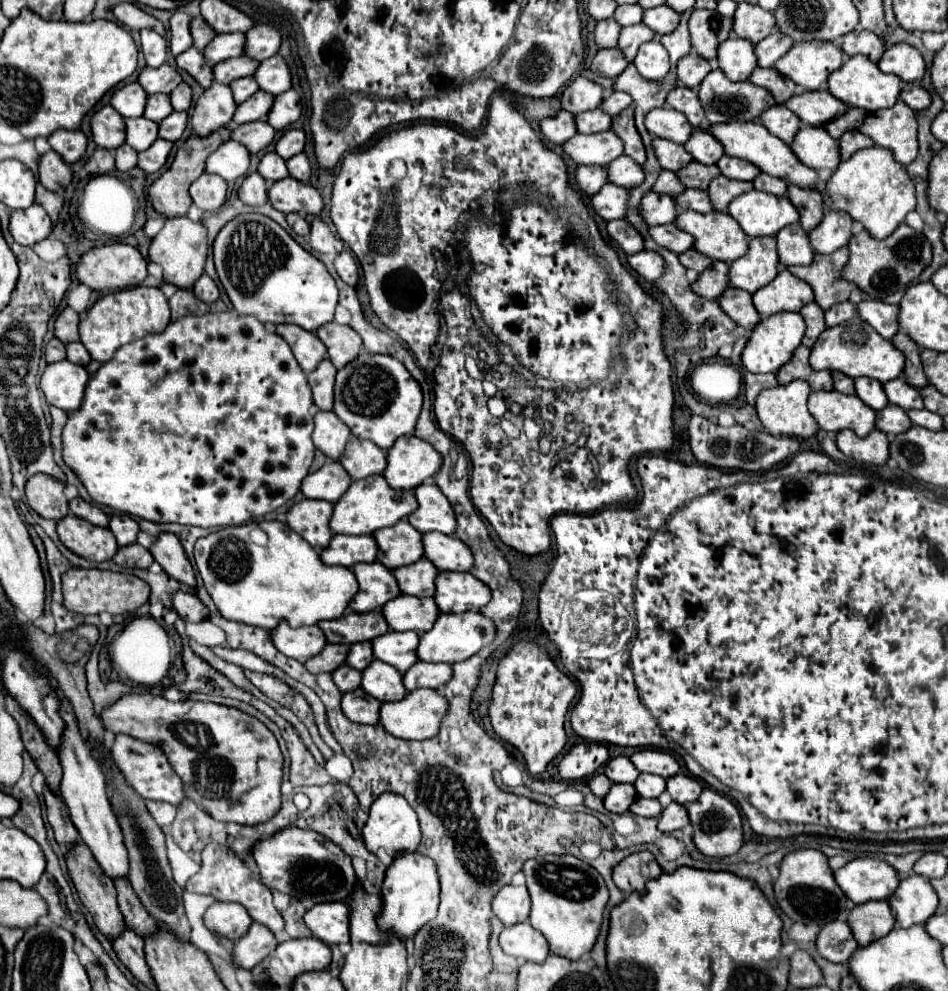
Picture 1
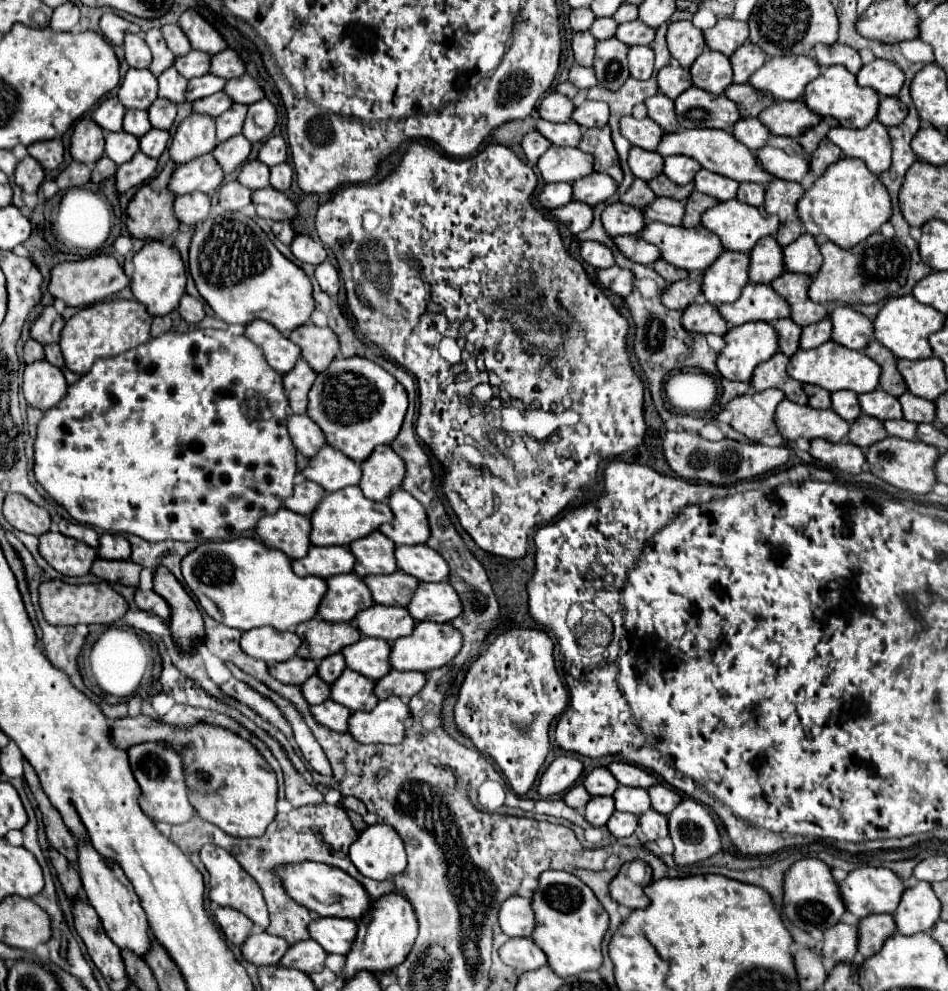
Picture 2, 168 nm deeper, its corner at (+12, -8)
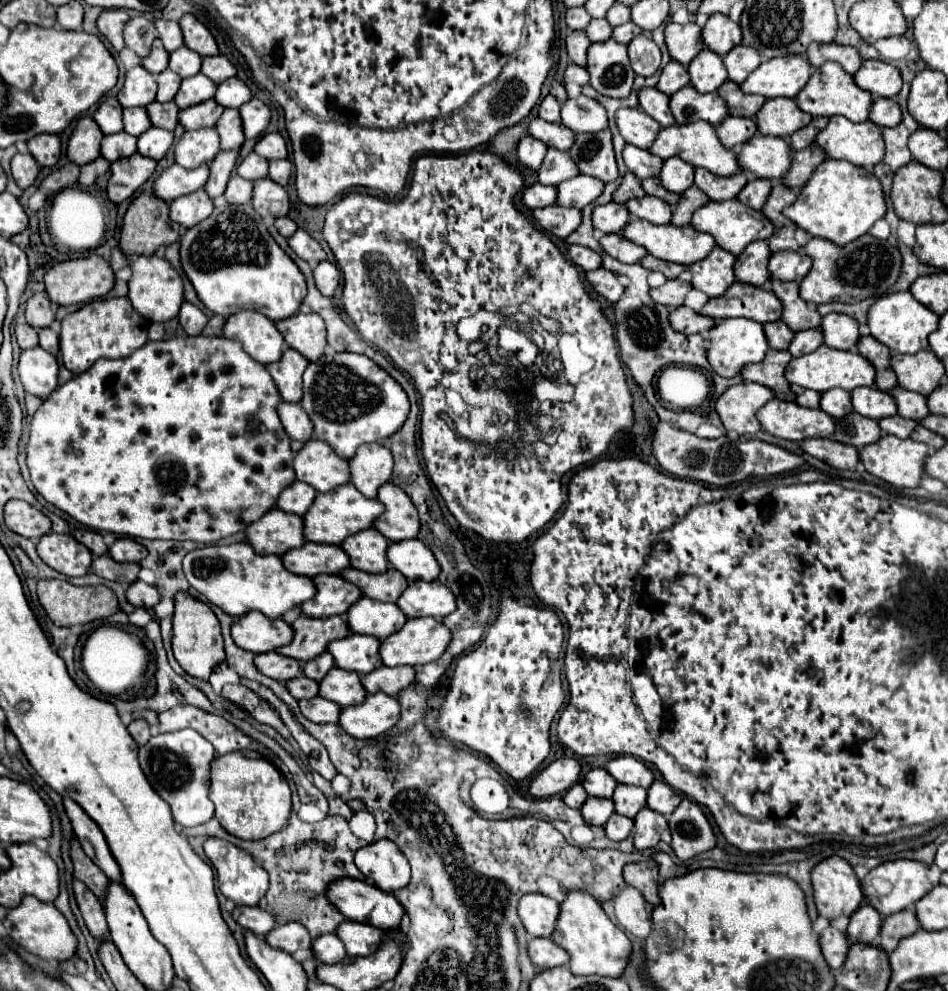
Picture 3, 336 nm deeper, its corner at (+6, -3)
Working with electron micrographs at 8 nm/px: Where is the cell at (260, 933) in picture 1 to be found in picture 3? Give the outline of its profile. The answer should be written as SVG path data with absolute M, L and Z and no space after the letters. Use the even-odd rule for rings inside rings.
M287 922L275 926L267 936L265 942L273 948L279 948L290 954L296 961L302 963L312 955L311 942L307 928L299 922Z

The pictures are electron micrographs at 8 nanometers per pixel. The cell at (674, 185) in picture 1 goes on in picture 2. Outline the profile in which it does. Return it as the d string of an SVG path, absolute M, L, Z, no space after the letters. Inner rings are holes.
M635 179L635 181L631 183L631 187L627 189L627 193L623 193L623 195L619 197L621 203L633 205L633 207L637 207L637 209L643 209L643 207L649 205L653 199L655 199L655 193L651 193L651 189L647 187L647 183L641 181L641 179Z

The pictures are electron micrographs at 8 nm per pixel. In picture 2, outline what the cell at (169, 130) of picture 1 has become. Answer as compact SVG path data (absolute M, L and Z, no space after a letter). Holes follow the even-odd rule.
M151 129L149 133L145 133L145 135L139 139L139 149L141 149L147 157L157 159L157 157L165 151L167 141L169 141L169 133L167 133L167 131Z

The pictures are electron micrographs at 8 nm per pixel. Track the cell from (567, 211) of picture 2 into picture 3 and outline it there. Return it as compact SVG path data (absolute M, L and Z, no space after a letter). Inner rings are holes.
M553 204L549 208L537 208L533 210L533 214L543 230L549 230L561 238L567 238L581 224L579 208L563 208L563 206Z

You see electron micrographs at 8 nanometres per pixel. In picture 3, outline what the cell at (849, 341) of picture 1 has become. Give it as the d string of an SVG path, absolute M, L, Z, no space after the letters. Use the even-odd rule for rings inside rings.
M823 344L811 354L793 358L787 364L785 378L791 384L799 384L803 388L811 388L811 390L817 390L817 392L825 392L829 388L843 388L843 390L851 392L853 388L859 388L859 386L873 386L875 372L873 372L873 364L869 364L869 360L865 360L865 356L861 356L857 352L849 352L849 350L827 348Z

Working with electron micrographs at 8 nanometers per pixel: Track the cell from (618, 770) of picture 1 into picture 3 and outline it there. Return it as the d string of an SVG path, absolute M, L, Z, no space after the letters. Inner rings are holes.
M593 768L593 770L583 778L583 786L585 786L585 790L587 790L589 796L611 798L617 782L613 780L613 776L611 776L605 768Z

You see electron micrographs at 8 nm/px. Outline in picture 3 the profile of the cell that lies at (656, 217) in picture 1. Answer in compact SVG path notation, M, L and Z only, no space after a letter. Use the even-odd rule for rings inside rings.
M609 202L605 206L597 206L593 210L593 226L595 230L609 234L609 232L623 232L623 228L629 224L631 214L625 204Z

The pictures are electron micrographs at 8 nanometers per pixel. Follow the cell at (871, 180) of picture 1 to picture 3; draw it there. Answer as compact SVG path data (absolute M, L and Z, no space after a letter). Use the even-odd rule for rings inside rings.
M825 160L805 184L797 202L785 208L785 216L791 218L799 228L811 232L817 238L833 240L839 246L845 246L859 236L867 234L871 226L883 218L887 212L885 196L881 182L875 174L867 172L861 166L849 164L847 160Z

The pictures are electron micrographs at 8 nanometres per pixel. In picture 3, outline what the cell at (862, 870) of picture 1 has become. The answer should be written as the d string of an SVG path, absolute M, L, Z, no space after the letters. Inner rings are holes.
M893 860L893 862L883 862L877 868L873 868L861 880L861 890L863 890L865 904L871 904L881 916L889 916L889 914L909 908L913 902L919 900L919 896L925 896L925 892L931 890L931 882L927 880L927 866L923 862Z

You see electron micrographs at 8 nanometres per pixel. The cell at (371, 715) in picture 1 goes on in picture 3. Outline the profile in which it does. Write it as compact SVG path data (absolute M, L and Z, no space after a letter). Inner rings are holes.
M315 696L311 700L299 700L299 706L301 706L303 716L317 724L337 724L339 722L341 706L333 704L331 700Z

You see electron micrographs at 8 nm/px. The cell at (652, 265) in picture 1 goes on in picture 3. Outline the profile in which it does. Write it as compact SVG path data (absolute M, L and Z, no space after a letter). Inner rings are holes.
M597 268L597 270L587 272L587 280L609 302L617 302L621 298L621 294L625 292L625 286L617 280L617 274L615 272L609 272L607 268Z

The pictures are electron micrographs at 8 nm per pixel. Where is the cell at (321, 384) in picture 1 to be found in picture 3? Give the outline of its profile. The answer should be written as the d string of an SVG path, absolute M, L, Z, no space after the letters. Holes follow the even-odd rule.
M287 348L285 356L277 362L277 364L269 364L267 370L273 376L281 396L285 402L301 402L303 396L303 372L309 366L309 360L301 354L297 354L297 350Z

